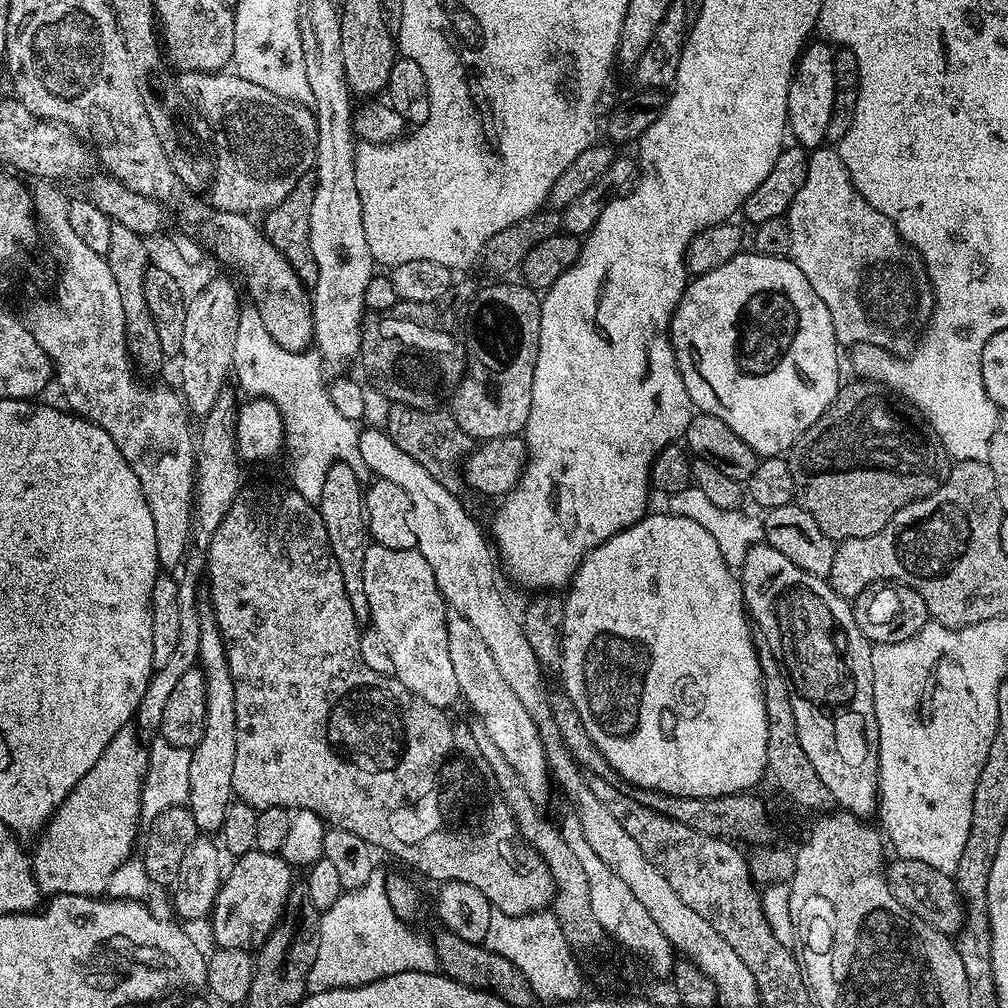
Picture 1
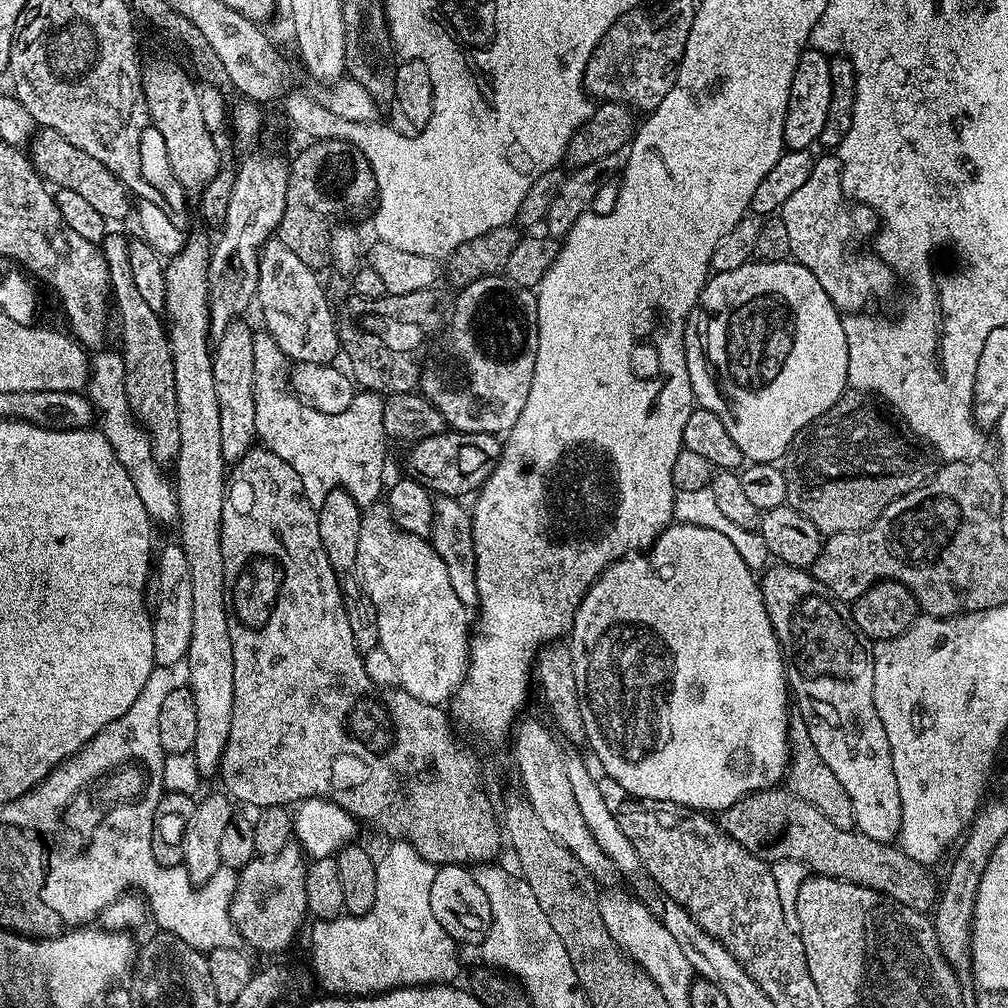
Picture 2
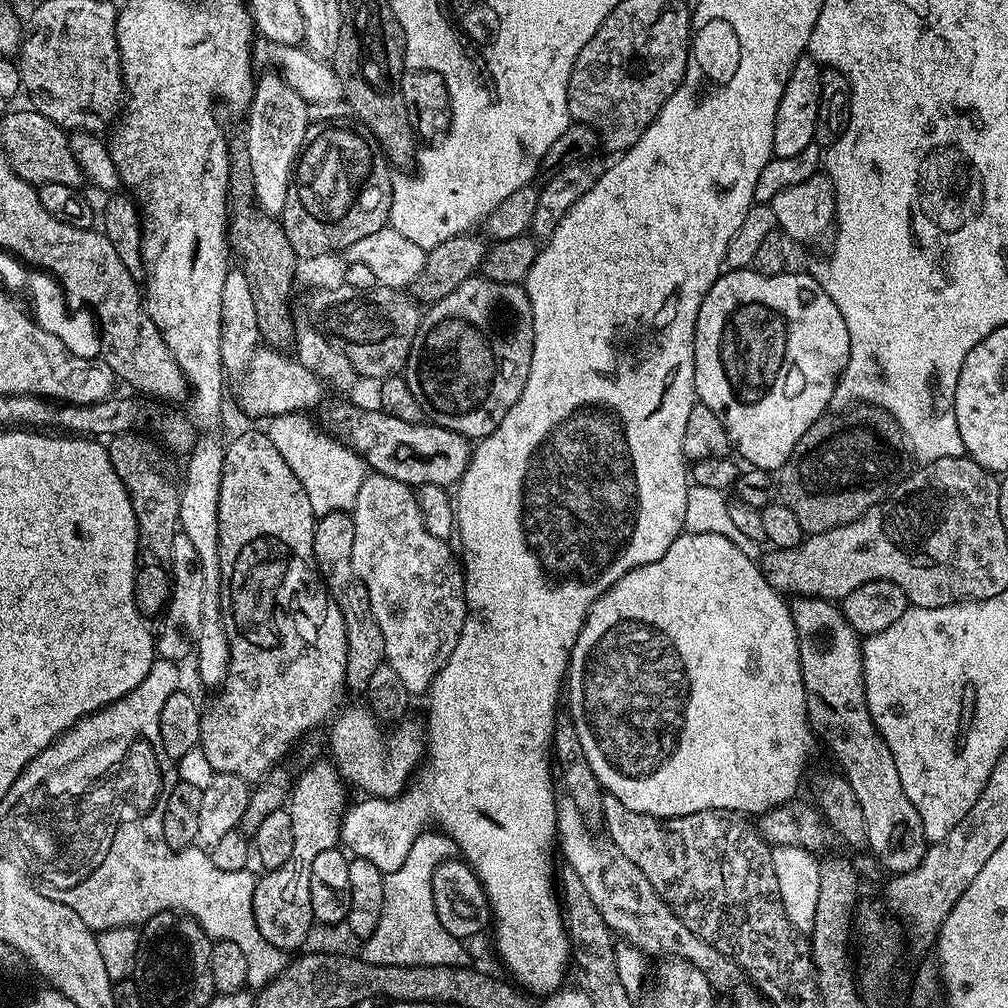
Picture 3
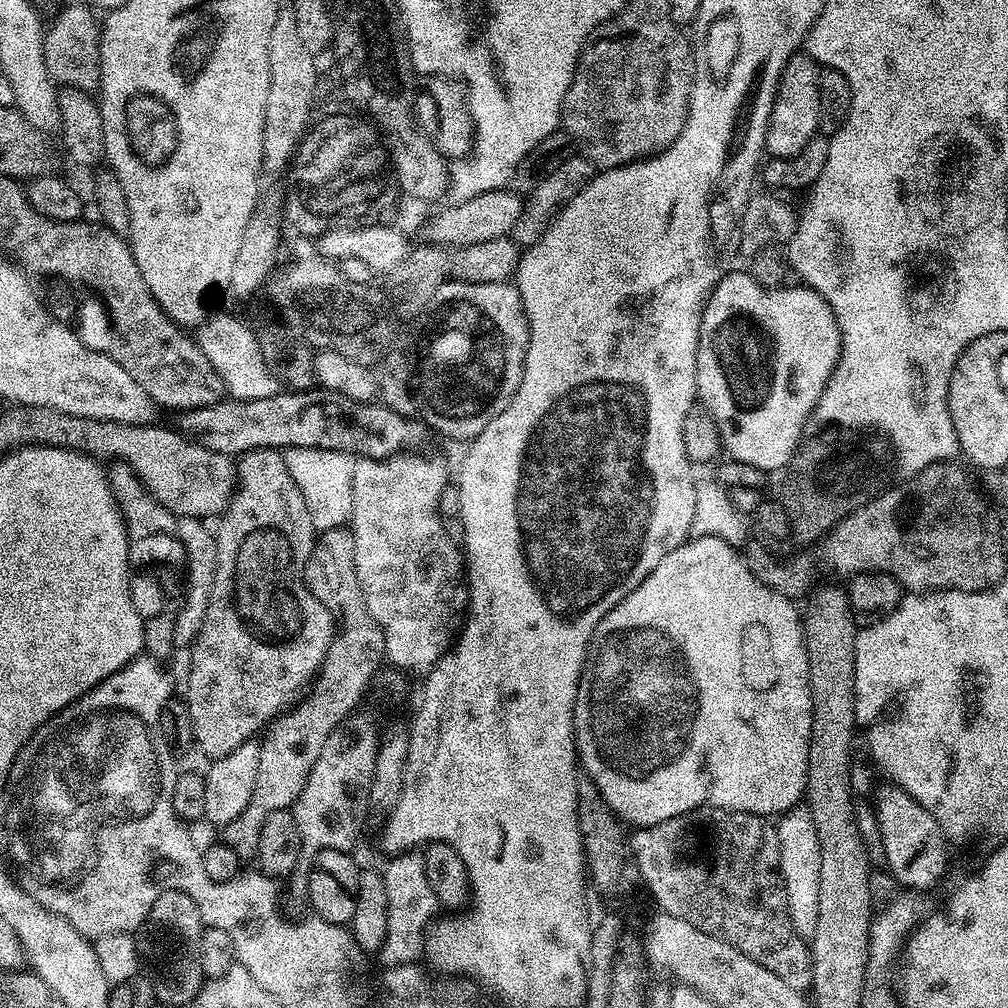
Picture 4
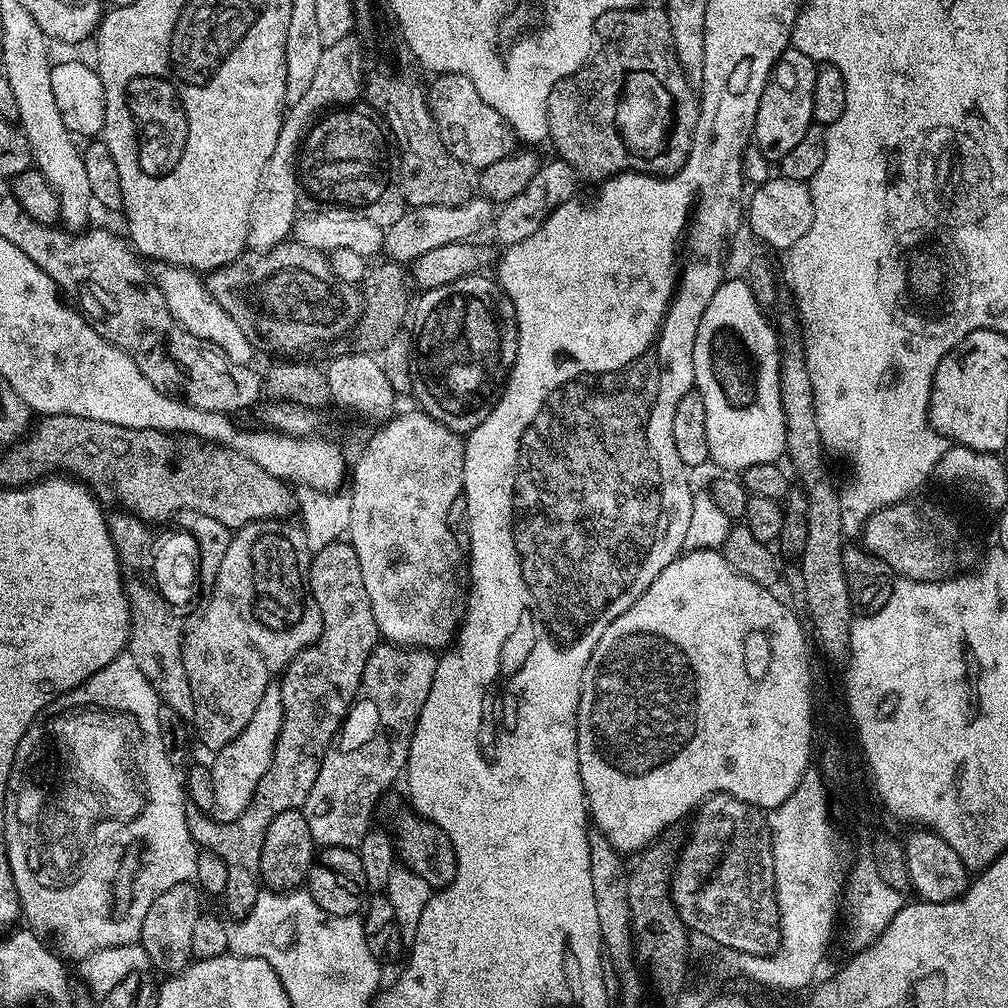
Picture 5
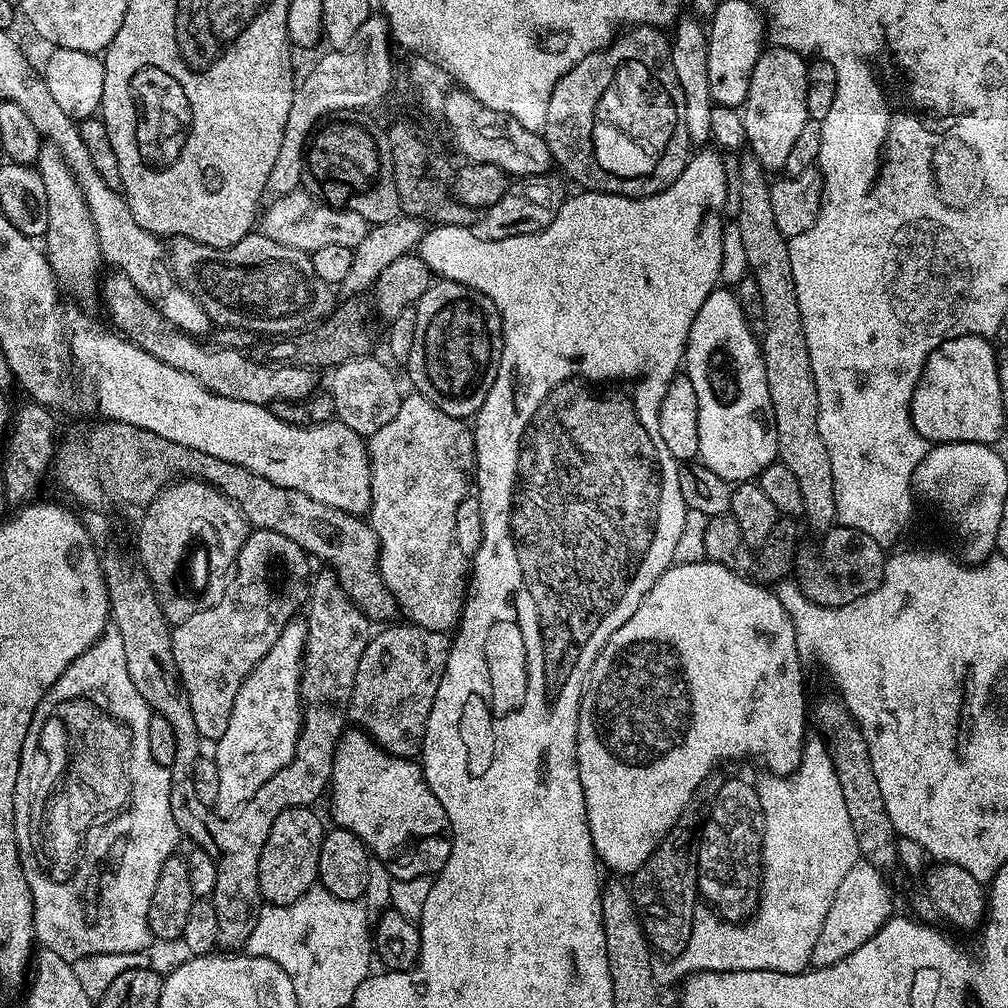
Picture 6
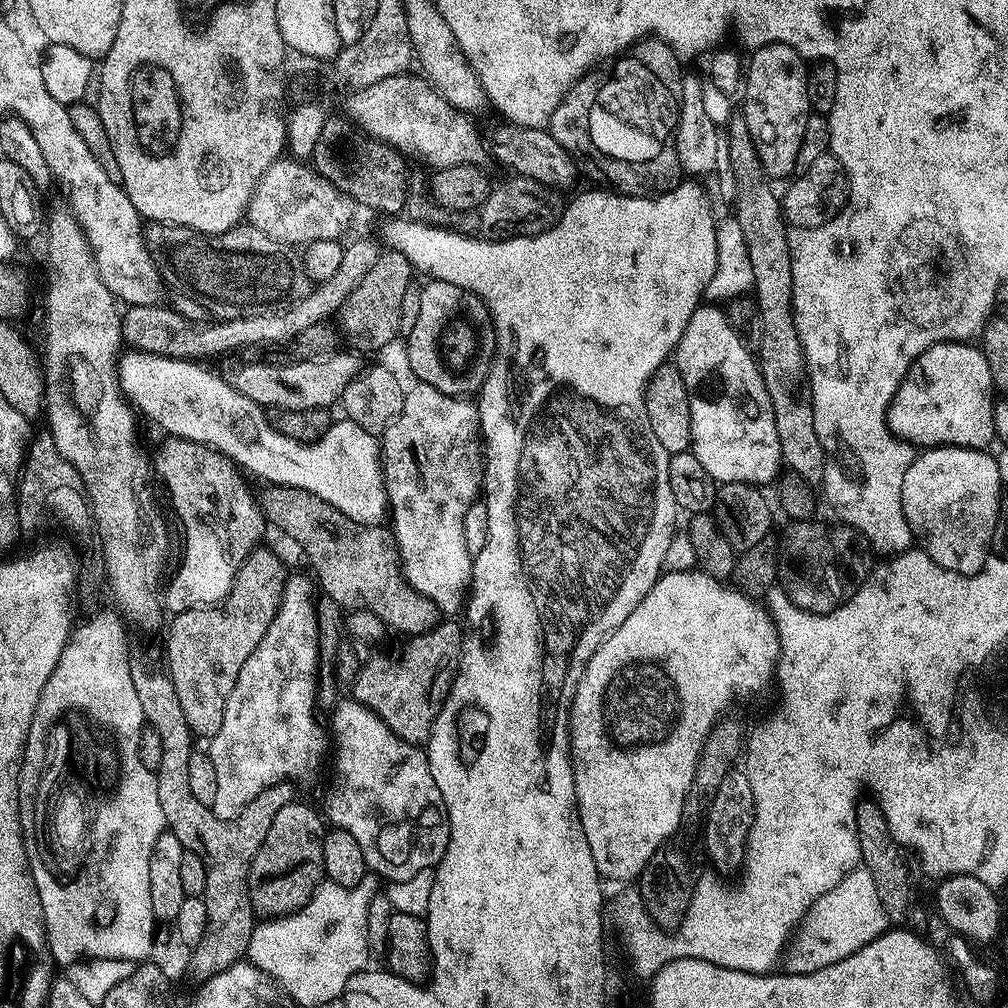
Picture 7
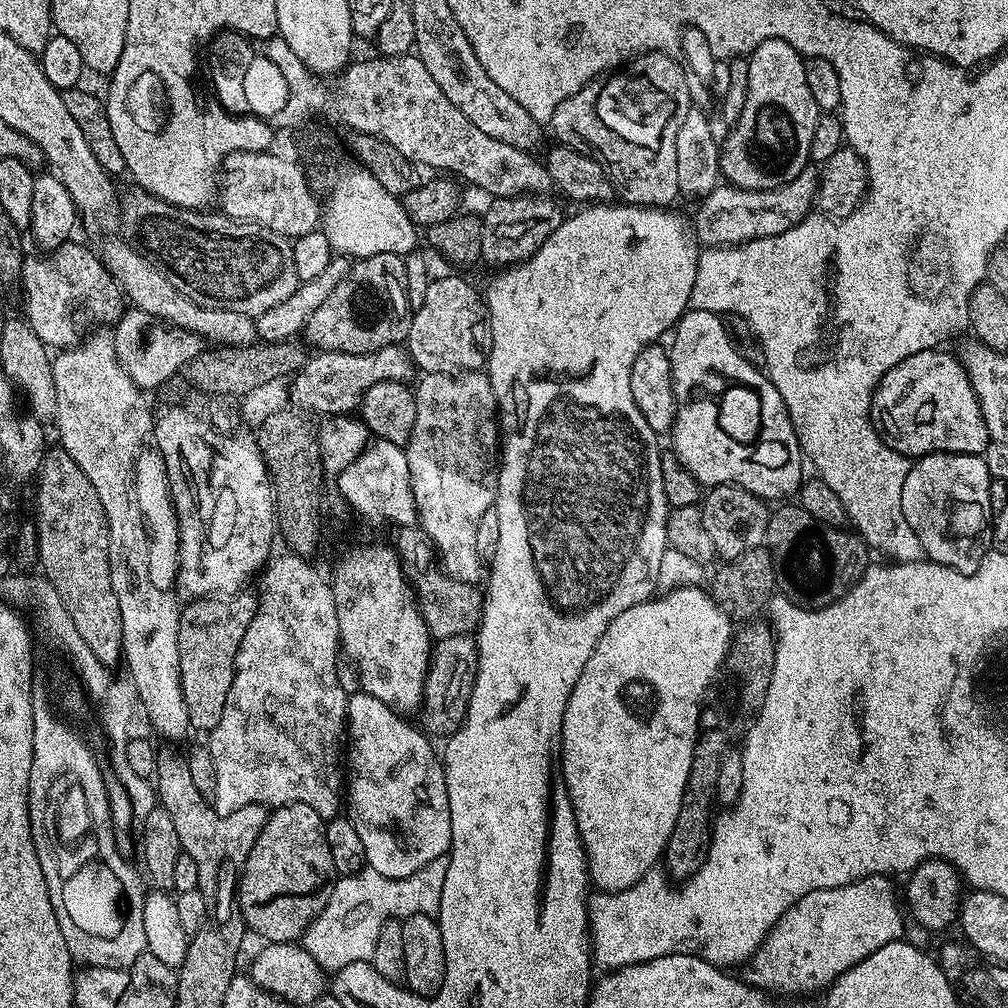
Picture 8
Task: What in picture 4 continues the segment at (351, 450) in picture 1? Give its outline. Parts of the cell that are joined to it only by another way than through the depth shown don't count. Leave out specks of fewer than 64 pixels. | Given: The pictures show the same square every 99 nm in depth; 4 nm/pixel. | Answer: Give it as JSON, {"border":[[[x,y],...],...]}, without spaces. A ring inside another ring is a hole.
{"border":[[[290,448],[283,453],[290,478],[302,490],[310,518],[317,533],[331,528],[343,528],[352,519],[352,483],[356,460],[346,452],[322,450],[321,448]]]}

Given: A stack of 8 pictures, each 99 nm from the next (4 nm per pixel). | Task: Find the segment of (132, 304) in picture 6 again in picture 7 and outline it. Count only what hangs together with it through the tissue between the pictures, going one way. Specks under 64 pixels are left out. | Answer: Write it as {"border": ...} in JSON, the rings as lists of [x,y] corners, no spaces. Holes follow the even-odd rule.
{"border":[[[337,350],[331,356],[323,356],[317,360],[297,360],[295,362],[283,362],[284,364],[248,364],[245,368],[237,370],[234,387],[237,392],[246,394],[246,398],[268,408],[281,408],[282,410],[331,409],[332,403],[335,400],[337,403],[343,397],[346,386],[350,386],[353,378],[359,376],[362,371],[361,357],[355,351],[347,351]]]}

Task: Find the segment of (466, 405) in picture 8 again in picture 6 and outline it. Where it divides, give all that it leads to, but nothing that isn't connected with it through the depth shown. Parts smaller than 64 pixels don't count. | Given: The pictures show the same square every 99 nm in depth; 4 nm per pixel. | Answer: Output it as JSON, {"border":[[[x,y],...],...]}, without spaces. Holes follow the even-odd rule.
{"border":[[[405,395],[401,399],[398,414],[394,414],[394,419],[391,422],[386,422],[386,426],[382,426],[382,430],[378,430],[374,435],[367,437],[368,463],[372,466],[372,506],[368,509],[366,516],[380,543],[378,553],[380,577],[384,580],[384,585],[392,591],[392,596],[396,599],[397,609],[401,613],[405,612],[408,615],[405,617],[411,623],[417,624],[419,628],[424,628],[428,632],[448,634],[459,625],[460,618],[464,614],[466,589],[470,584],[468,577],[470,560],[469,557],[462,554],[462,550],[458,550],[458,538],[454,538],[454,514],[458,511],[458,502],[462,502],[462,498],[469,495],[470,492],[470,473],[476,463],[476,437],[473,429],[465,421],[438,410],[438,406],[434,406],[425,396],[411,395]]]}

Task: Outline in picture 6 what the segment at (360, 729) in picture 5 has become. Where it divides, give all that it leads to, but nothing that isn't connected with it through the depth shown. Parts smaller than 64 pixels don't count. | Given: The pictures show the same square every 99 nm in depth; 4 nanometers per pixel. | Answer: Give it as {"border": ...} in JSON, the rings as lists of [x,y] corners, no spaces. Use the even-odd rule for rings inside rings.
{"border":[[[389,623],[368,641],[354,678],[351,711],[359,727],[392,756],[415,757],[424,742],[426,722],[446,670],[450,640],[445,633],[428,632],[417,624]]]}

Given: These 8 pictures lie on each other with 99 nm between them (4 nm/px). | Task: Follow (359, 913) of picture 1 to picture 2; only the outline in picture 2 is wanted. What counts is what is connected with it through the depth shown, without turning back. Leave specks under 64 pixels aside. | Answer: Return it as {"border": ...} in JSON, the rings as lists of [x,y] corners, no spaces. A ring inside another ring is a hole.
{"border":[[[392,840],[376,862],[378,874],[378,894],[374,894],[374,906],[366,914],[350,916],[341,914],[334,920],[316,920],[316,953],[312,956],[312,966],[325,993],[336,998],[359,998],[379,996],[393,992],[395,988],[417,986],[451,985],[460,972],[460,956],[455,940],[442,930],[442,922],[434,918],[430,906],[430,886],[434,883],[437,865],[422,858],[414,846],[404,840]]]}

